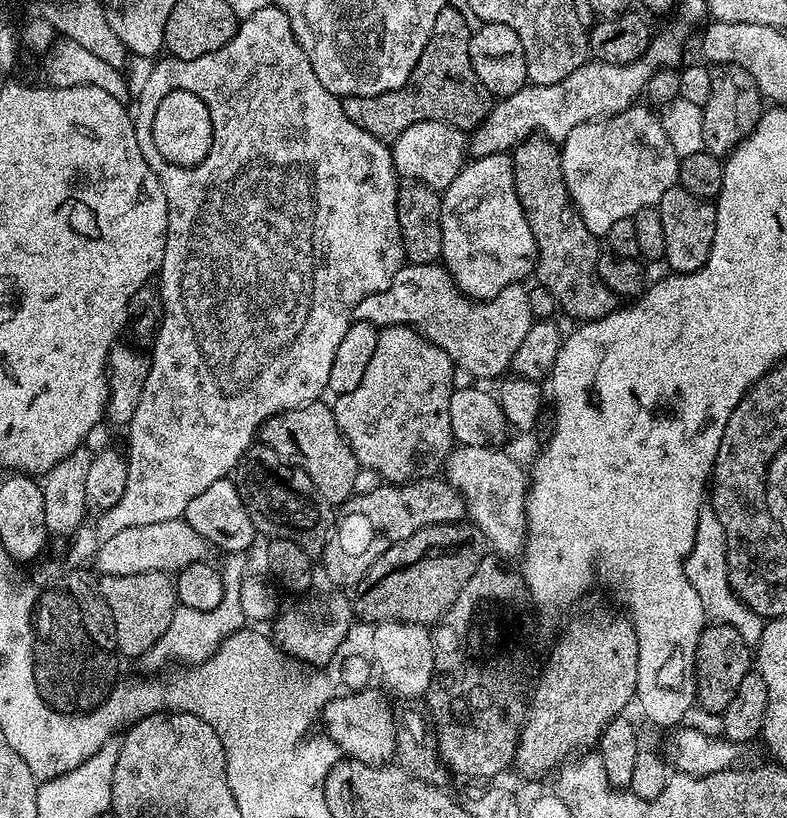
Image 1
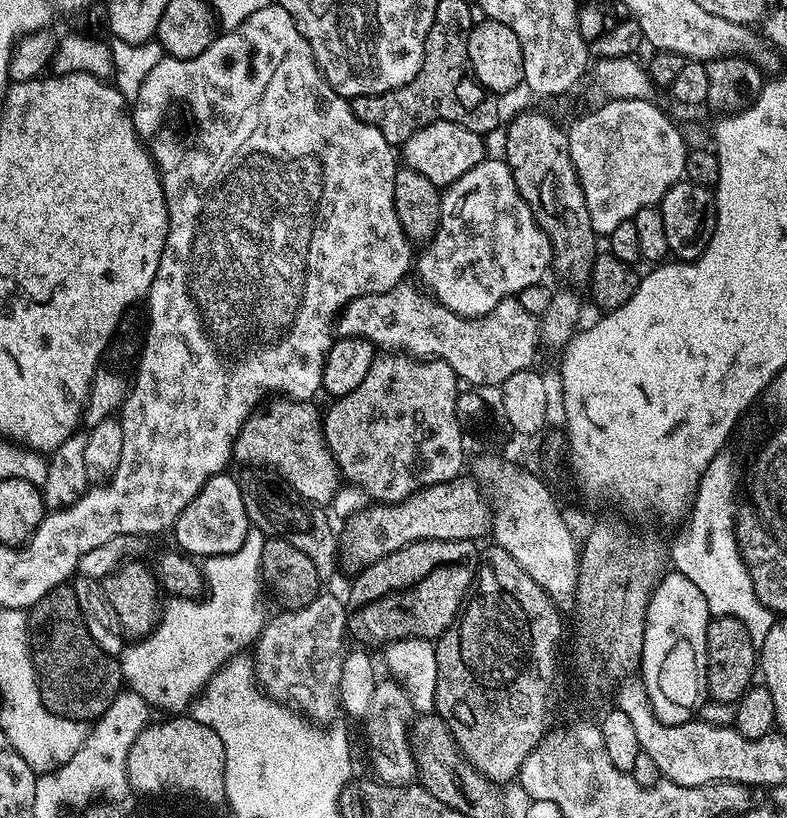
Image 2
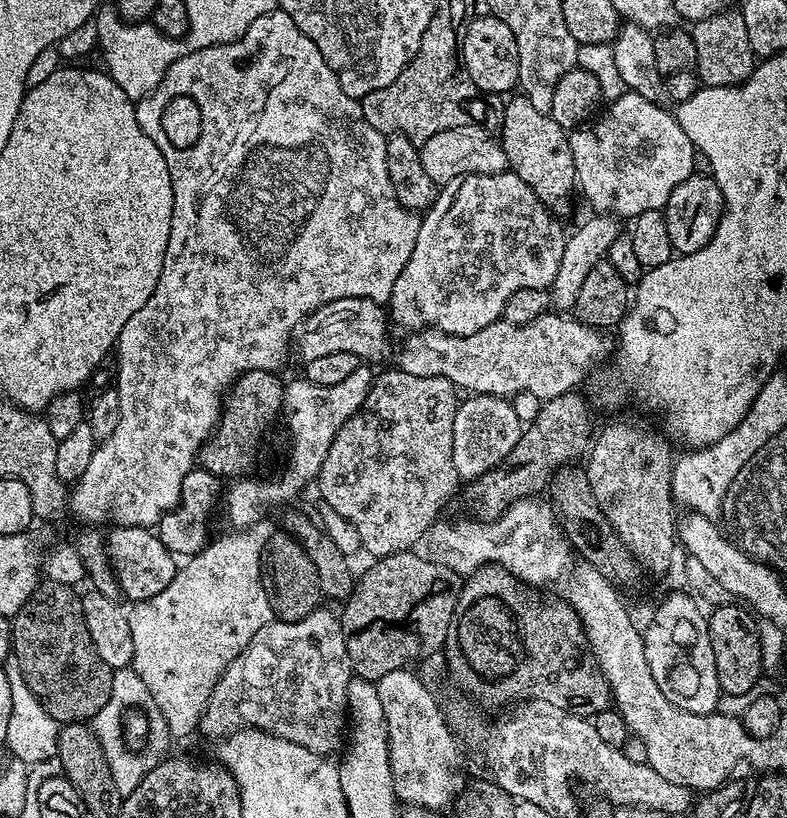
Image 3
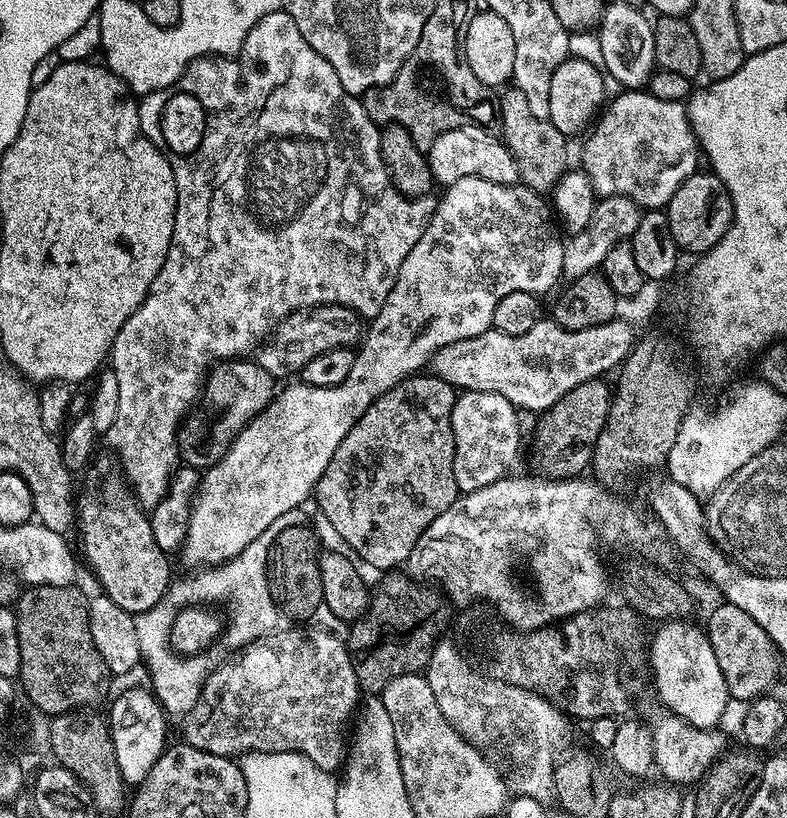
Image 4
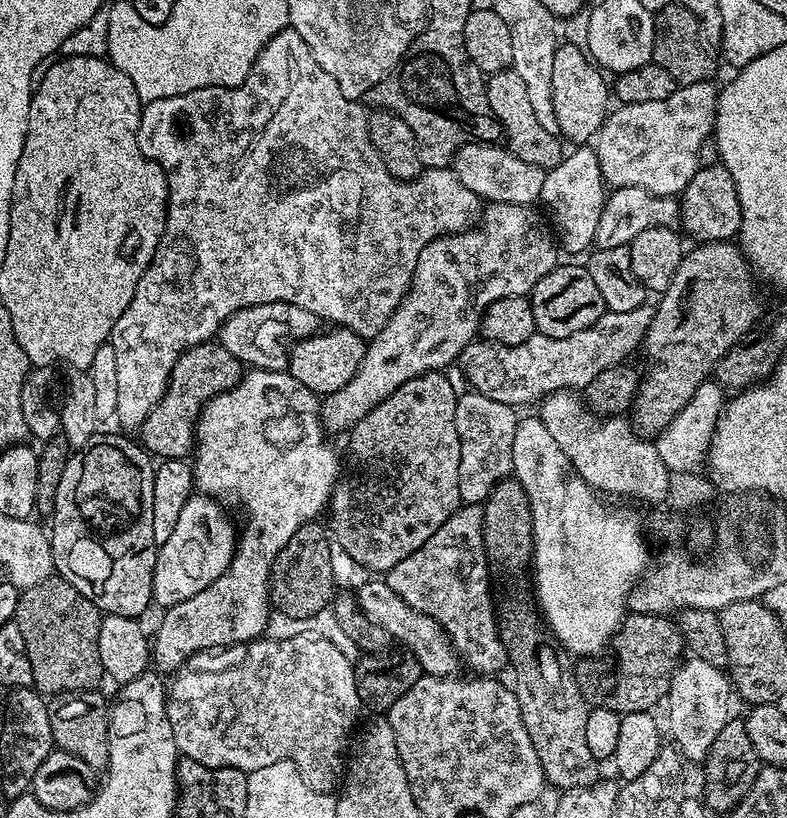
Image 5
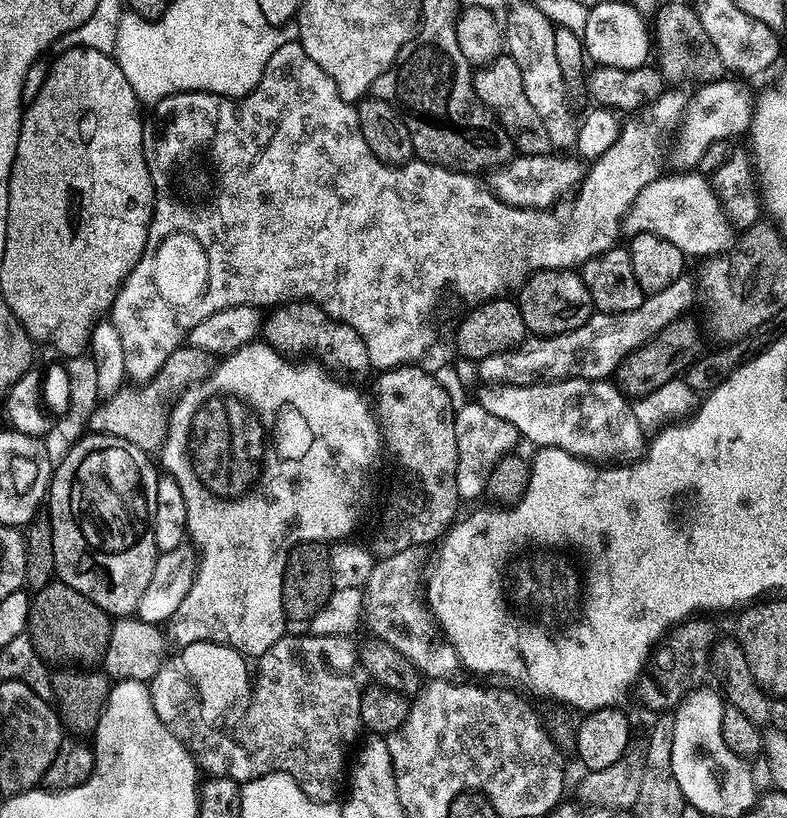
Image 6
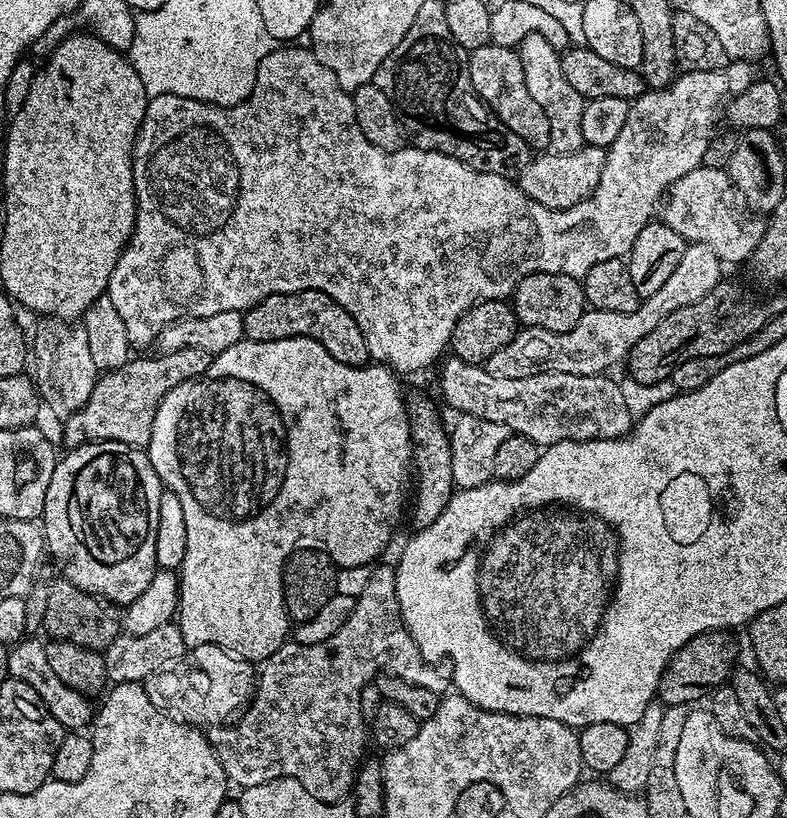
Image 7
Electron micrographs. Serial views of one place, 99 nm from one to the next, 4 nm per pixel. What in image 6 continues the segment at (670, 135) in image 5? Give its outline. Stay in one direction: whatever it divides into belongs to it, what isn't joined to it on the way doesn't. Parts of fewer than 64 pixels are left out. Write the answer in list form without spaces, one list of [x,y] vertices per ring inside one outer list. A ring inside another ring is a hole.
[[[725,78],[716,80],[713,84],[699,85],[693,91],[696,93],[687,101],[682,119],[679,121],[680,133],[677,134],[676,145],[672,148],[672,164],[676,167],[673,169],[695,169],[702,154],[706,154],[706,146],[719,140],[731,141],[732,136],[745,135],[748,125],[752,123],[754,92],[744,84],[747,83],[736,78]]]

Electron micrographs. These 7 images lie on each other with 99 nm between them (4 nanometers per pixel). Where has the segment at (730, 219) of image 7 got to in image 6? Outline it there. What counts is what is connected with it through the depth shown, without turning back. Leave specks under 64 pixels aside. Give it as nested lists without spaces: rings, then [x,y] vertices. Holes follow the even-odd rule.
[[[695,170],[672,175],[676,176],[661,174],[646,186],[642,186],[642,190],[624,214],[623,235],[631,238],[640,232],[658,234],[674,242],[674,246],[678,246],[678,250],[682,250],[688,258],[707,258],[729,251],[731,244],[728,243],[732,240],[734,229],[724,216],[709,177],[702,176]]]

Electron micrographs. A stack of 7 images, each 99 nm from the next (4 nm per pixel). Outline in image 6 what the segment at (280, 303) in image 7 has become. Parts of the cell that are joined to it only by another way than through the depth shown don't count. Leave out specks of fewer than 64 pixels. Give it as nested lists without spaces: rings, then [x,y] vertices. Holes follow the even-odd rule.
[[[285,302],[263,321],[262,336],[269,346],[289,358],[311,358],[320,368],[327,370],[343,382],[360,382],[373,371],[370,354],[366,354],[366,342],[350,326],[338,322],[316,304]]]

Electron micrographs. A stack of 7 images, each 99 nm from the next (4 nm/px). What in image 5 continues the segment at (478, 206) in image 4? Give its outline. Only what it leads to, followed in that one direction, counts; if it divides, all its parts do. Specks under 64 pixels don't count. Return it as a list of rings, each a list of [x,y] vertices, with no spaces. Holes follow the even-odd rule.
[[[489,203],[481,211],[475,226],[466,228],[463,232],[439,236],[425,246],[422,254],[418,254],[418,266],[414,266],[412,271],[408,293],[384,329],[367,341],[358,374],[354,374],[354,378],[350,378],[342,390],[323,397],[320,419],[329,433],[347,433],[358,421],[366,418],[366,414],[370,414],[378,402],[390,398],[390,394],[394,394],[394,390],[398,390],[398,386],[410,378],[447,369],[447,364],[455,365],[465,346],[477,339],[480,319],[490,305],[498,302],[498,298],[528,296],[532,287],[543,276],[550,274],[550,270],[558,263],[558,244],[549,221],[544,216],[540,217],[538,209],[540,208],[531,204]],[[194,494],[188,499],[186,506],[182,506],[182,514],[178,514],[178,522],[174,526],[170,538],[166,538],[166,542],[157,547],[152,599],[163,609],[167,610],[178,606],[178,602],[186,602],[186,598],[194,598],[194,594],[206,590],[206,586],[210,586],[210,582],[222,578],[222,574],[236,557],[238,547],[237,525],[232,525],[231,518],[219,507],[223,508],[213,497]]]

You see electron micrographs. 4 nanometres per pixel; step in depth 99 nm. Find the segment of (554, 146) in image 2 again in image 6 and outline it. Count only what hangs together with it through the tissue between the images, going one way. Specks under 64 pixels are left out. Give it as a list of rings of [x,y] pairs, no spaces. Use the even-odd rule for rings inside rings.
[[[503,54],[491,63],[477,67],[472,85],[476,96],[500,121],[506,134],[510,134],[512,147],[517,153],[525,156],[547,156],[553,151],[550,134],[546,134],[546,125],[542,118],[538,118],[530,98],[526,98],[526,86],[522,86],[522,70],[518,70],[518,62],[514,62],[512,56]]]

